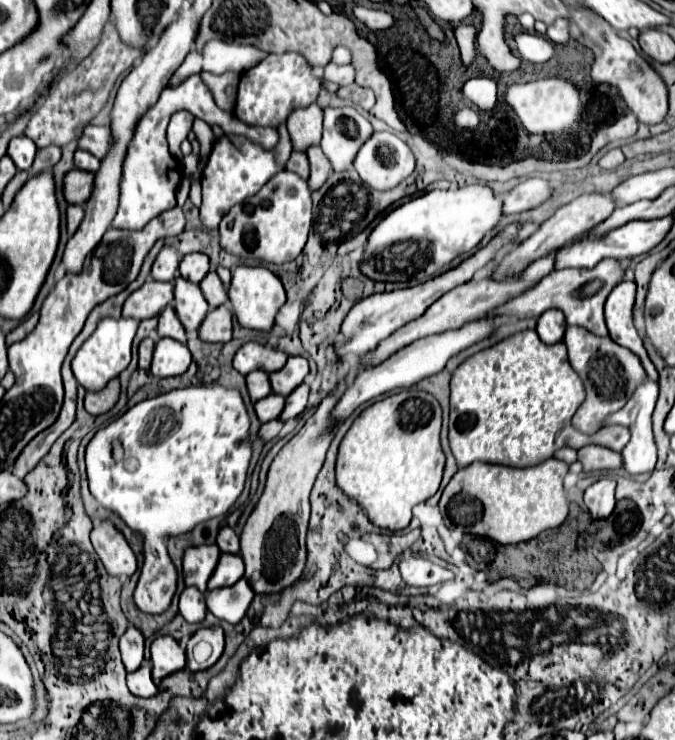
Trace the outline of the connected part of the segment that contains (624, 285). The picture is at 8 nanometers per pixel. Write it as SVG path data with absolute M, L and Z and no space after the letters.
M622 281L618 283L612 293L608 295L604 306L604 316L610 339L632 353L638 355L644 371L650 371L654 365L648 359L646 349L642 347L642 339L636 333L636 327L632 323L632 307L634 307L634 295L636 295L636 283L634 281Z

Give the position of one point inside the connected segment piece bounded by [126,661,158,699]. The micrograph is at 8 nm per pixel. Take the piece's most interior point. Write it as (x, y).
(140, 683)

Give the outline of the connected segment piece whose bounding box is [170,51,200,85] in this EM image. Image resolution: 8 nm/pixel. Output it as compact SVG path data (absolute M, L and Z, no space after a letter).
M192 51L192 53L184 59L184 63L182 63L180 69L178 69L178 73L174 73L170 85L176 85L176 81L182 81L184 77L190 77L190 75L194 75L194 73L200 73L200 53L198 53L198 51Z

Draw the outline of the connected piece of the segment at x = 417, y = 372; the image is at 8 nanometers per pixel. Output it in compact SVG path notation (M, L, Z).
M470 321L468 325L460 327L460 329L454 329L454 331L448 331L448 333L438 333L436 337L424 337L422 341L414 341L412 345L406 345L404 349L400 349L398 353L394 353L392 357L388 357L388 361L384 361L384 365L378 365L376 369L368 369L368 371L360 371L352 383L348 383L344 395L338 399L336 407L332 409L332 421L336 427L340 427L362 403L374 399L374 397L380 397L382 393L388 393L388 391L394 391L394 389L402 389L402 387L412 387L414 383L434 375L434 373L440 373L448 359L452 355L456 355L458 351L478 343L480 339L488 337L490 333L494 331L494 325L484 325L484 321Z

